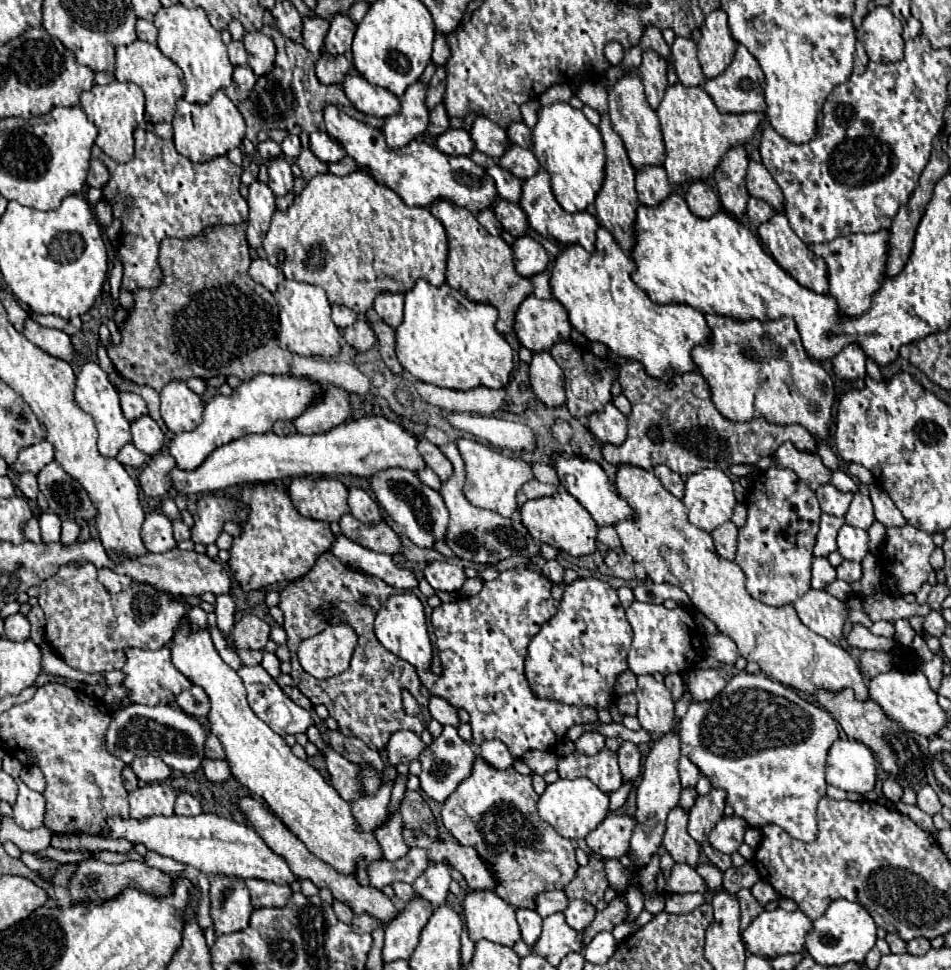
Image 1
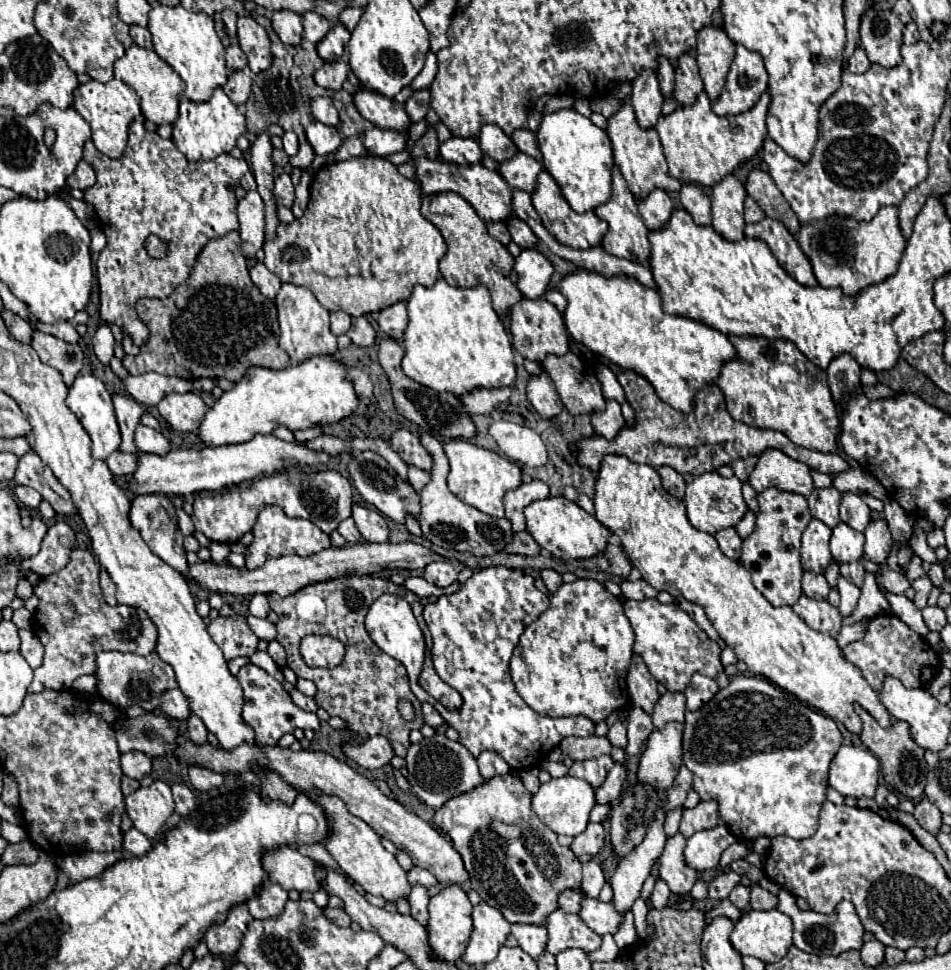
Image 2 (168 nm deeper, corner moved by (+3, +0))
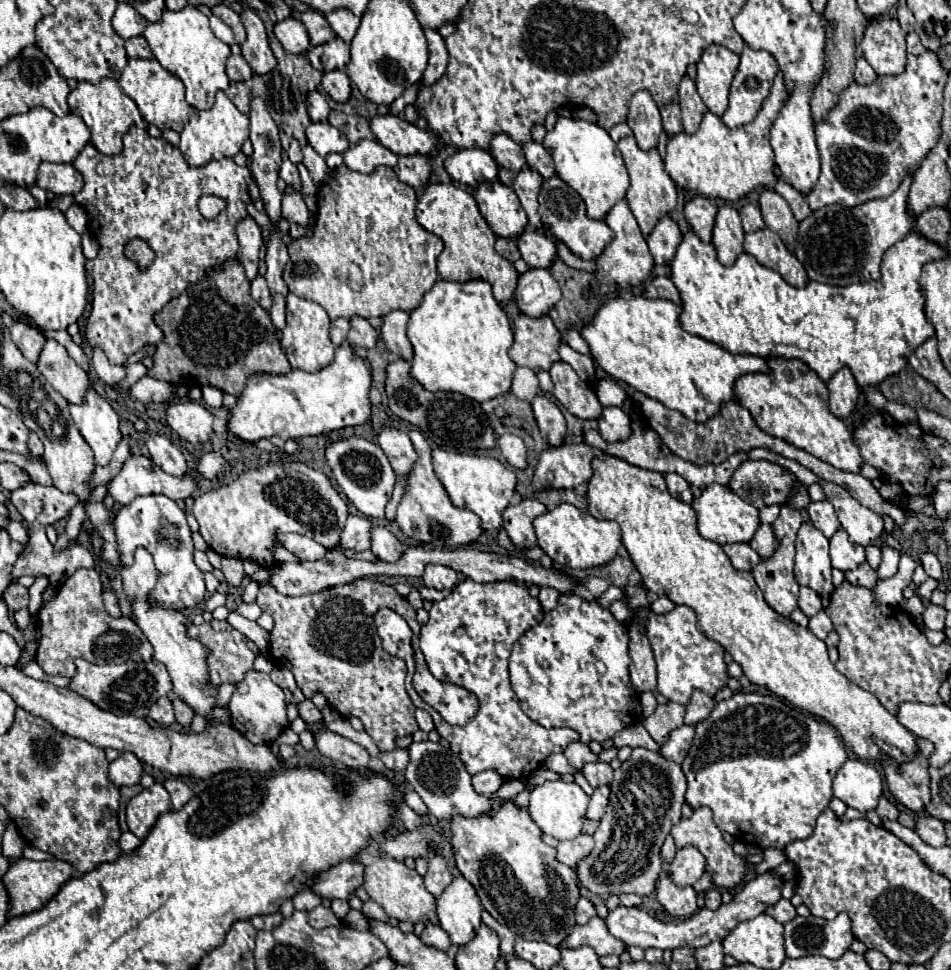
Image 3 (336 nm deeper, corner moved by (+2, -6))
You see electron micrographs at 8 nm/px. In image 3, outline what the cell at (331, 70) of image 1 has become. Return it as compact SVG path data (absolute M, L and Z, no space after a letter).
M343 70L325 72L321 78L321 86L335 102L345 102L351 94L351 80Z

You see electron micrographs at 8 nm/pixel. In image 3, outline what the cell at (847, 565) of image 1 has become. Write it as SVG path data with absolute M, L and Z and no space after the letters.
M863 562L859 568L855 570L849 570L845 574L845 578L853 584L853 586L863 586L863 588L875 588L877 584L877 572L867 564Z

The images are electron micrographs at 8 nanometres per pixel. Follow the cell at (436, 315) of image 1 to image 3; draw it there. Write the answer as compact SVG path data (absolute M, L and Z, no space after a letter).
M439 280L411 312L407 336L413 344L411 378L429 392L457 392L485 402L511 390L517 366L507 350L513 344L513 332L485 280L467 284Z

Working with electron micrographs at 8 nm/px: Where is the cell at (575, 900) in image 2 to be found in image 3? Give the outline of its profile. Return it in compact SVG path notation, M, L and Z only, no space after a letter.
M581 898L581 900L577 902L577 906L575 906L575 920L577 920L579 924L587 924L593 916L595 916L593 904L591 904L587 898Z

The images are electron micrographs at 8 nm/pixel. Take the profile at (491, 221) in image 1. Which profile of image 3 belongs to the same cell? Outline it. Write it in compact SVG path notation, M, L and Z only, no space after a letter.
M497 238L497 252L503 256L503 258L507 258L509 262L515 262L517 258L521 258L519 256L519 250L517 250L517 244L515 244L515 240L513 238Z

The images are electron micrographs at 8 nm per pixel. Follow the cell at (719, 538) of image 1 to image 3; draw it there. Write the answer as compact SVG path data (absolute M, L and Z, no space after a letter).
M723 544L723 550L737 570L751 570L759 562L759 554L749 544Z

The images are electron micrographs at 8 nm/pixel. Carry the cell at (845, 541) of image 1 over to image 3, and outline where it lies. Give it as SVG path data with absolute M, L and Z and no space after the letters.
M839 528L833 538L831 538L831 564L837 570L853 570L857 568L861 562L865 562L865 548L861 544L853 544L847 536L847 532L843 532L843 528Z

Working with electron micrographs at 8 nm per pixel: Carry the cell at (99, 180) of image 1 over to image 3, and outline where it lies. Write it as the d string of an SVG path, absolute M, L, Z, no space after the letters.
M43 162L39 166L37 186L53 194L77 194L83 188L83 176L73 168L73 164Z

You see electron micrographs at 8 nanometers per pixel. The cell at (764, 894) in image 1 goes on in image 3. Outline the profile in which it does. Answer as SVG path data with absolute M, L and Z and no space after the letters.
M781 898L781 900L779 900L779 902L775 902L771 908L767 908L767 914L769 914L771 918L775 918L777 922L785 924L785 922L793 920L797 912L795 912L795 908L791 906L791 902L789 902L789 900Z

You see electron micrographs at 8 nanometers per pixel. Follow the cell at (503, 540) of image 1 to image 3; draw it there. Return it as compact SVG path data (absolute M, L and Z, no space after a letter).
M411 430L409 438L419 454L419 460L415 462L415 468L407 476L409 488L397 508L397 522L399 522L401 530L409 538L425 542L425 544L433 544L435 548L457 548L457 546L467 546L467 544L475 542L483 534L481 518L477 514L473 514L471 510L461 510L451 504L447 490L443 488L443 484L437 480L437 476L433 472L431 446L427 444L425 436L419 430Z

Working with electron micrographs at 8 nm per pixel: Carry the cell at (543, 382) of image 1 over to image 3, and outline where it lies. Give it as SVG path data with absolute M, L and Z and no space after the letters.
M537 394L533 398L531 406L533 406L533 414L535 414L535 420L537 420L539 432L545 438L545 442L549 442L551 446L563 444L565 418L563 418L561 410L557 408L557 404L553 400L549 400L547 396Z

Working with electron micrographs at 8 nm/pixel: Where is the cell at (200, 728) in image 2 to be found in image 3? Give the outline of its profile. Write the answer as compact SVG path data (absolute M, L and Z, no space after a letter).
M173 700L173 710L175 710L177 722L189 732L189 730L191 730L191 722L193 722L195 712L191 712L191 708L187 708L187 704L183 704L181 700Z

